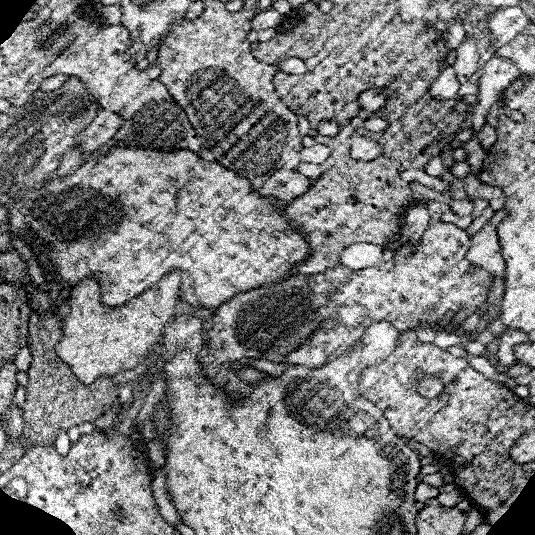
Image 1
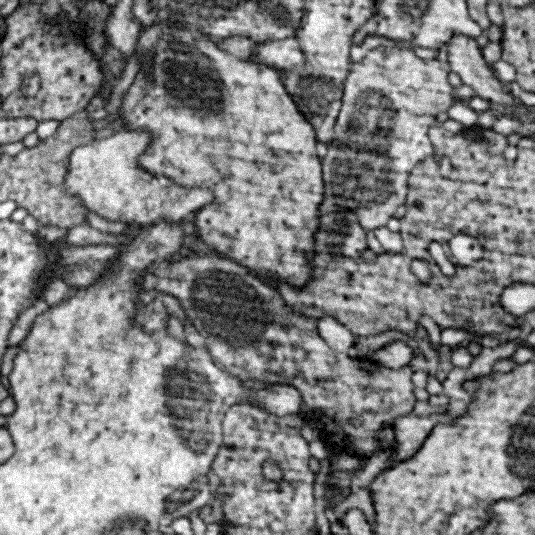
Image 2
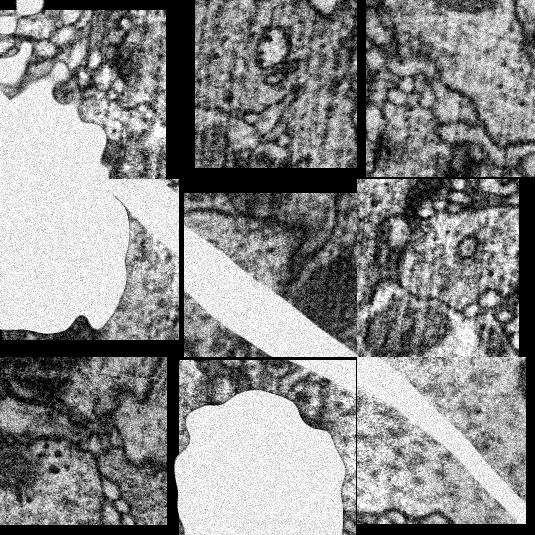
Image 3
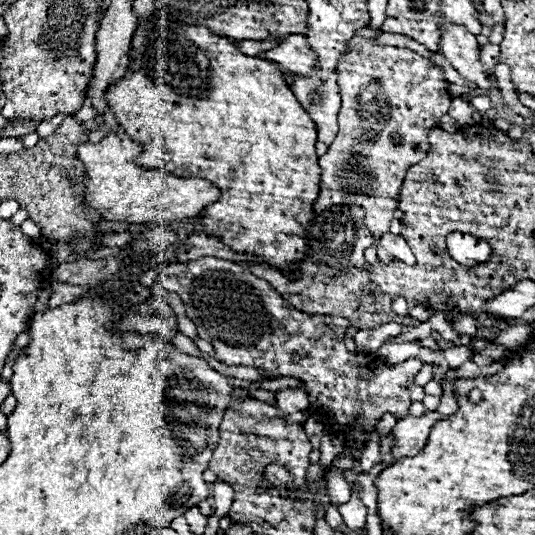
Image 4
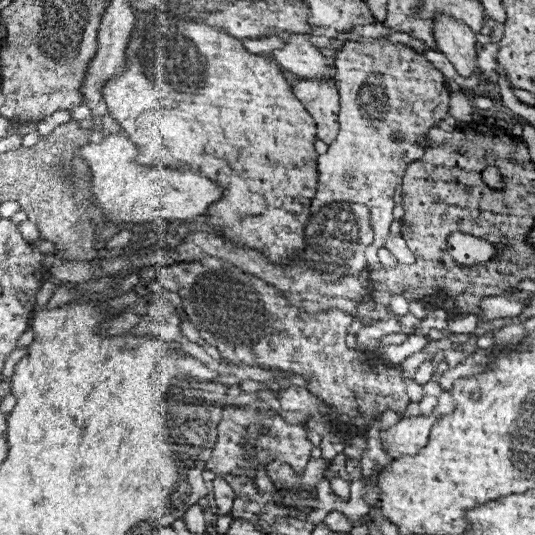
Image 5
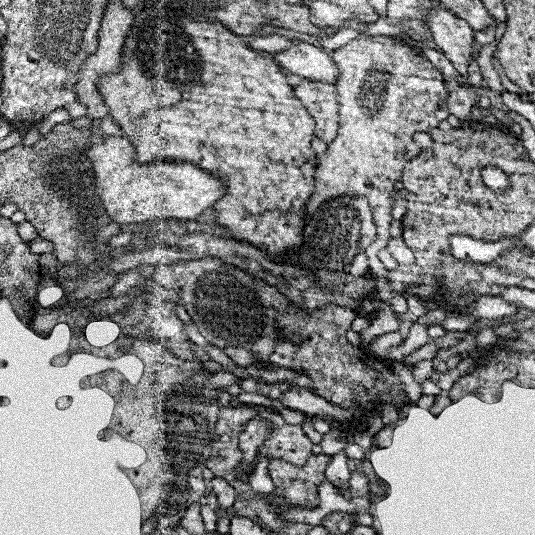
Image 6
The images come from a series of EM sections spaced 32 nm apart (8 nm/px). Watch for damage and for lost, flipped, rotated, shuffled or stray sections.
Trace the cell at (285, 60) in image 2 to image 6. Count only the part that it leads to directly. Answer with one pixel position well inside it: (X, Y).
(303, 60)

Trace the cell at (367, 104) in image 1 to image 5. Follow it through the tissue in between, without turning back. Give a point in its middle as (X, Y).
(465, 249)

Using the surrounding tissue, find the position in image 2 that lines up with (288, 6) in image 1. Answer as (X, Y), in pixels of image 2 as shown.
(488, 126)

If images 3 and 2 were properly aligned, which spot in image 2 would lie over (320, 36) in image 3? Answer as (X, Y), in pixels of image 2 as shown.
(476, 296)

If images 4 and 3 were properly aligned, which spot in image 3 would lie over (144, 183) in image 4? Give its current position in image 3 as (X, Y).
(161, 395)

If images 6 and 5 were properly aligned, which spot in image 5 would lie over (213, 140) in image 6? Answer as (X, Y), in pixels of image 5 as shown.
(213, 140)

